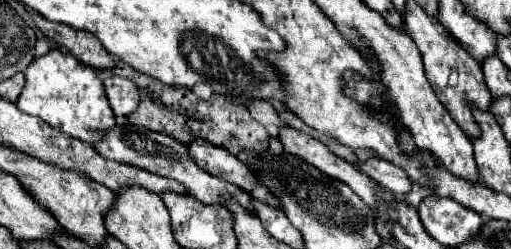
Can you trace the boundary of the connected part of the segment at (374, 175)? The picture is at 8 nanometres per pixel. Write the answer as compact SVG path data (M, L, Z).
M368 158L366 162L360 162L358 168L366 176L376 180L384 190L394 192L396 198L402 198L410 190L412 182L410 182L408 174L404 174L404 170L400 170L398 166L394 166L392 162L384 160L384 158Z

